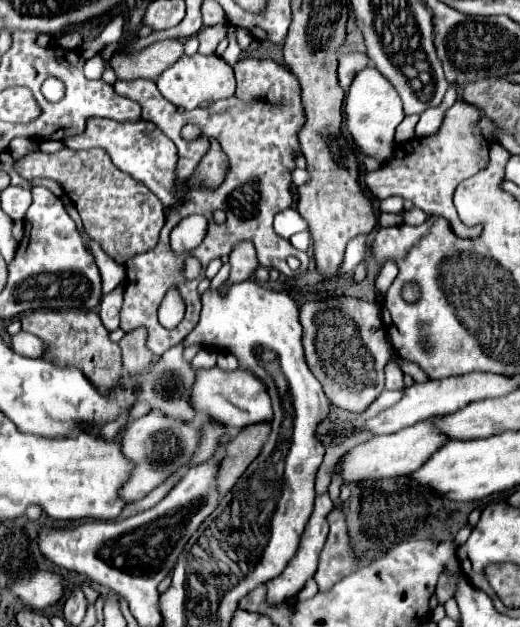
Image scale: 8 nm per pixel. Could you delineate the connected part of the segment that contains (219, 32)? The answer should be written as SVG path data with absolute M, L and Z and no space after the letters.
M216 24L216 26L202 28L196 36L198 36L198 40L200 40L198 52L200 52L200 54L214 54L218 42L224 40L224 36L226 36L226 24Z

